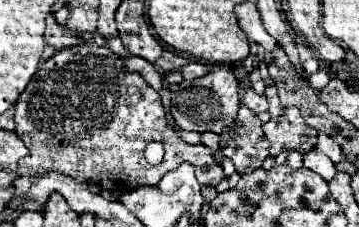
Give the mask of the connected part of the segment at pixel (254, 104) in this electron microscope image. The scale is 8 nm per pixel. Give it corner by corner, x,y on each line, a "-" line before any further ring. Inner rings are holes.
249,88
247,92
245,92
245,98
243,98
243,104
249,108
249,110
253,110
255,114
261,114
261,112
267,112
267,100
265,100
265,96
261,96
261,94
257,94
253,88

